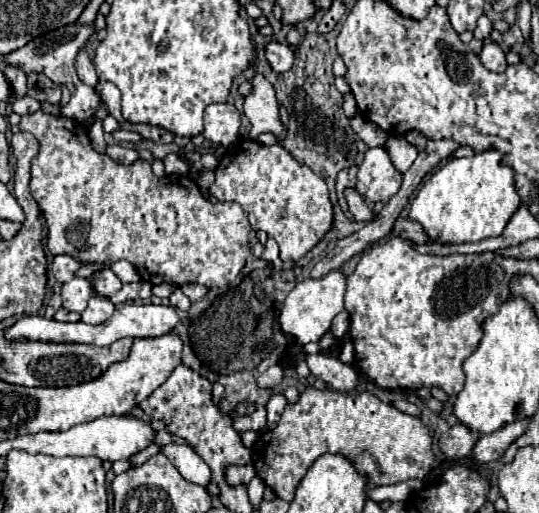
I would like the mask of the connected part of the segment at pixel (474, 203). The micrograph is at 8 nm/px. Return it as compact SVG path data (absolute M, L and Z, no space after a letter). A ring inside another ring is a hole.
M496 149L472 157L452 159L442 165L418 191L410 203L410 219L422 225L436 243L472 243L498 237L508 219L520 207L514 187L514 171L500 165L502 153Z

